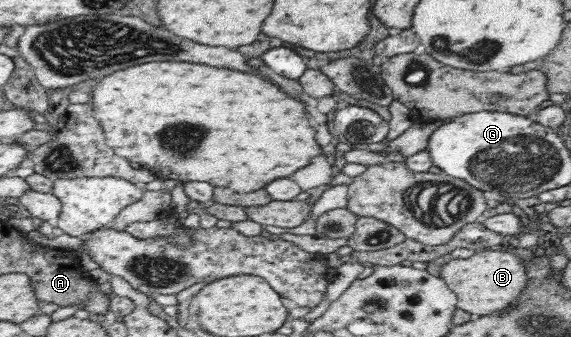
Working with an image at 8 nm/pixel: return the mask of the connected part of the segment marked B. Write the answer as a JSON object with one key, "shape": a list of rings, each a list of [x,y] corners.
{"shape":[[[502,250],[477,251],[467,259],[452,259],[441,268],[441,278],[457,296],[457,307],[478,316],[490,316],[504,311],[526,290],[527,264],[512,252]]]}

